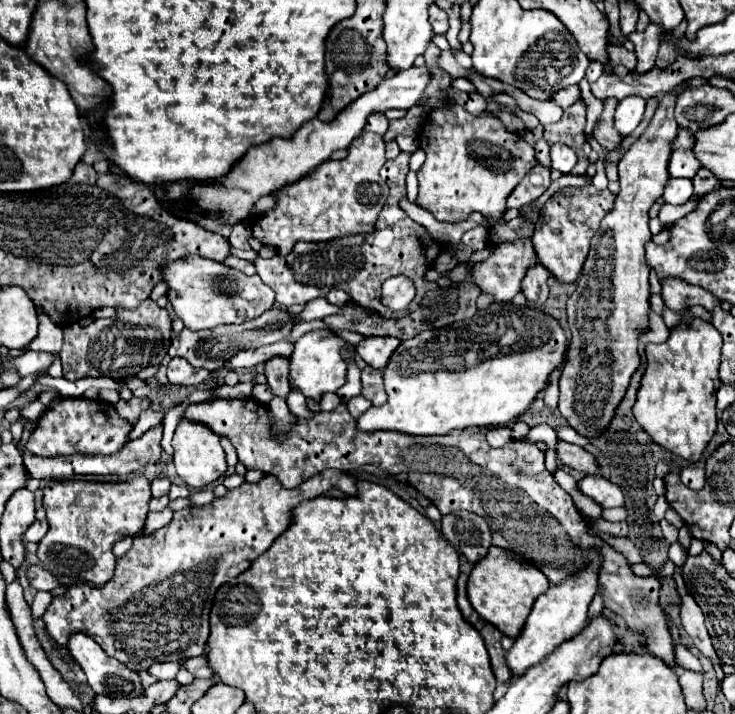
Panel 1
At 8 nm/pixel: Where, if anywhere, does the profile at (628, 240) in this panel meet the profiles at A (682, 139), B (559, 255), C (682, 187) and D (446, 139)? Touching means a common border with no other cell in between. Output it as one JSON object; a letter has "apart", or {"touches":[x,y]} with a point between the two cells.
{"A":{"touches":[673,139]},"B":{"touches":[593,236]},"C":{"touches":[664,186]},"D":"apart"}

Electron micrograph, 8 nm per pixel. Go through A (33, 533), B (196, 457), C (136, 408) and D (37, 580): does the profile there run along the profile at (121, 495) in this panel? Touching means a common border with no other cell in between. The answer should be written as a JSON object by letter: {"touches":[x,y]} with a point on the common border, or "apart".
{"A":{"touches":[46,531]},"B":"apart","C":"apart","D":{"touches":[48,571]}}

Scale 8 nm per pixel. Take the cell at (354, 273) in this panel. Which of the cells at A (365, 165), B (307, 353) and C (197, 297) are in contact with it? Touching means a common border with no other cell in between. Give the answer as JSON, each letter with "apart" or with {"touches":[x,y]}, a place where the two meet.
{"A":{"touches":[350,234]},"B":"apart","C":{"touches":[268,286]}}

